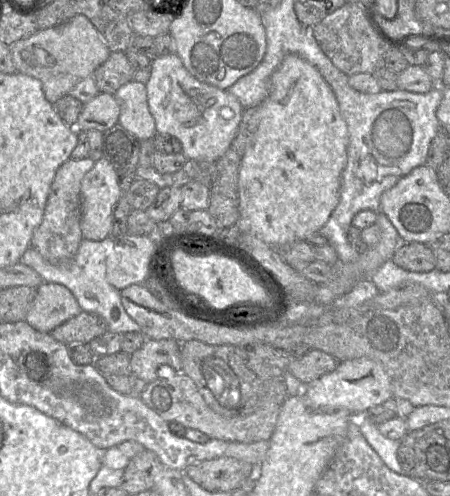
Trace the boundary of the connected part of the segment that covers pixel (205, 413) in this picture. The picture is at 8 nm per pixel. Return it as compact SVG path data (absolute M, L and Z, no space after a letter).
M182 372L163 374L155 381L147 384L140 394L140 399L162 419L178 422L186 429L197 429L208 435L210 439L229 442L253 443L270 440L276 426L280 406L275 398L265 398L259 401L259 408L248 415L224 417L213 411L198 391L194 381Z

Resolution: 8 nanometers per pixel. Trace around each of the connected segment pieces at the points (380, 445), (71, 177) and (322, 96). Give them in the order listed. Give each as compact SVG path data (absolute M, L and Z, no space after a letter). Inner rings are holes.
M365 414L356 415L356 419L360 432L384 464L393 472L404 475L397 458L399 441L383 436L378 430L378 425L369 420Z
M90 157L69 159L57 170L50 187L47 203L41 223L34 230L31 245L52 265L69 263L77 254L83 240L81 230L81 183L95 162Z
M298 55L285 56L270 78L270 92L261 104L261 120L252 140L246 148L238 173L238 209L239 220L236 223L240 232L253 233L270 246L289 246L320 232L337 206L340 198L341 175L347 164L349 145L348 127L343 119L338 101L329 84L312 64Z

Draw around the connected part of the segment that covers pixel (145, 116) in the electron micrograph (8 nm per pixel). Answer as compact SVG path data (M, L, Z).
M132 80L122 85L114 96L120 106L118 123L139 140L153 139L157 131L155 120L149 110L145 84Z

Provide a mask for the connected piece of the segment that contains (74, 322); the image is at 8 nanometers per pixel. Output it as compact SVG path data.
M82 311L74 318L55 328L50 334L66 345L89 344L108 331L105 320L92 313Z

